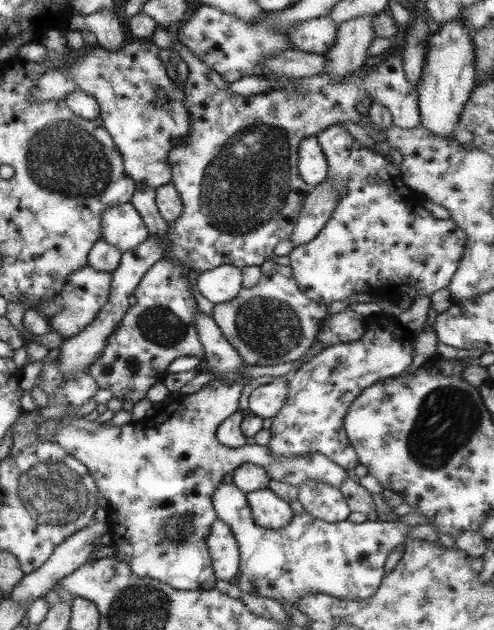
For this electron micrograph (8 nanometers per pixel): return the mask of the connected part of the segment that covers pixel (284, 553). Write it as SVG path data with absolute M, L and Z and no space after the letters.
M227 478L214 491L212 506L218 519L230 528L234 541L238 545L238 572L240 576L236 584L241 592L257 594L264 598L271 598L285 604L296 605L299 598L310 592L327 594L338 600L366 600L370 598L379 587L384 570L382 566L386 562L386 556L392 548L404 542L410 528L403 519L390 521L365 520L360 524L353 524L348 519L342 522L322 522L314 518L306 511L294 513L288 524L280 530L266 530L254 524L251 517L251 510L245 499L245 493L236 488Z

